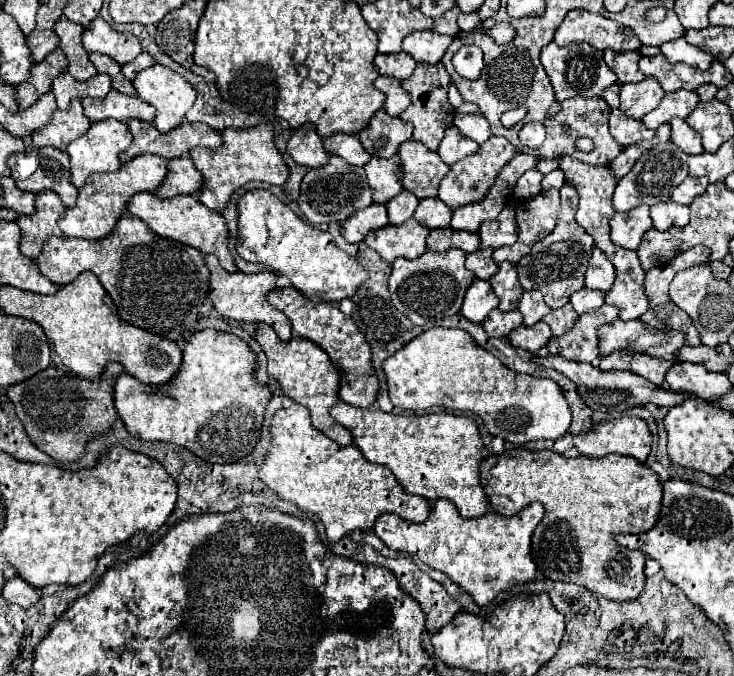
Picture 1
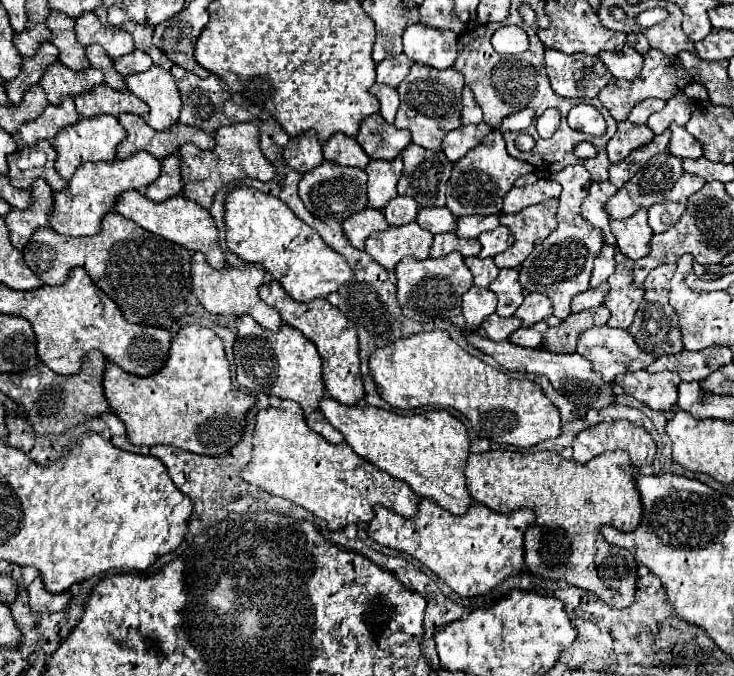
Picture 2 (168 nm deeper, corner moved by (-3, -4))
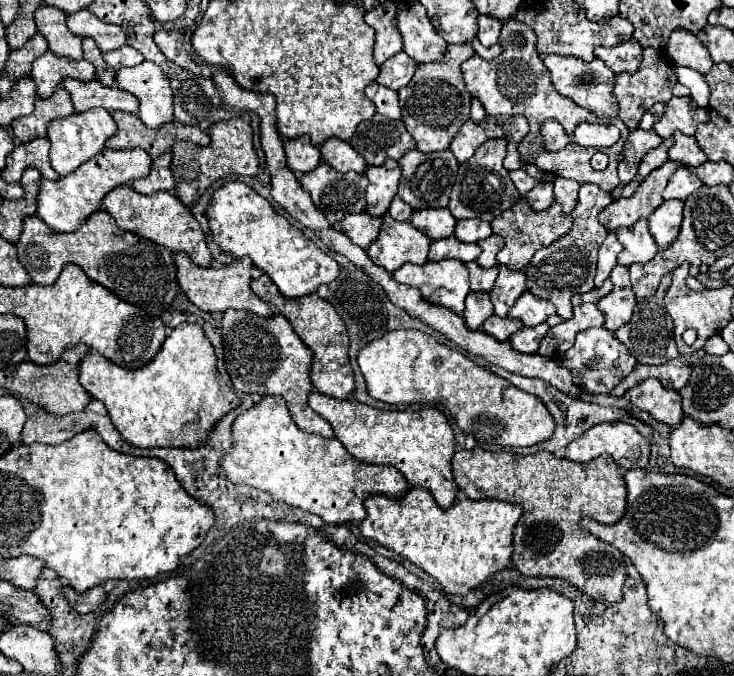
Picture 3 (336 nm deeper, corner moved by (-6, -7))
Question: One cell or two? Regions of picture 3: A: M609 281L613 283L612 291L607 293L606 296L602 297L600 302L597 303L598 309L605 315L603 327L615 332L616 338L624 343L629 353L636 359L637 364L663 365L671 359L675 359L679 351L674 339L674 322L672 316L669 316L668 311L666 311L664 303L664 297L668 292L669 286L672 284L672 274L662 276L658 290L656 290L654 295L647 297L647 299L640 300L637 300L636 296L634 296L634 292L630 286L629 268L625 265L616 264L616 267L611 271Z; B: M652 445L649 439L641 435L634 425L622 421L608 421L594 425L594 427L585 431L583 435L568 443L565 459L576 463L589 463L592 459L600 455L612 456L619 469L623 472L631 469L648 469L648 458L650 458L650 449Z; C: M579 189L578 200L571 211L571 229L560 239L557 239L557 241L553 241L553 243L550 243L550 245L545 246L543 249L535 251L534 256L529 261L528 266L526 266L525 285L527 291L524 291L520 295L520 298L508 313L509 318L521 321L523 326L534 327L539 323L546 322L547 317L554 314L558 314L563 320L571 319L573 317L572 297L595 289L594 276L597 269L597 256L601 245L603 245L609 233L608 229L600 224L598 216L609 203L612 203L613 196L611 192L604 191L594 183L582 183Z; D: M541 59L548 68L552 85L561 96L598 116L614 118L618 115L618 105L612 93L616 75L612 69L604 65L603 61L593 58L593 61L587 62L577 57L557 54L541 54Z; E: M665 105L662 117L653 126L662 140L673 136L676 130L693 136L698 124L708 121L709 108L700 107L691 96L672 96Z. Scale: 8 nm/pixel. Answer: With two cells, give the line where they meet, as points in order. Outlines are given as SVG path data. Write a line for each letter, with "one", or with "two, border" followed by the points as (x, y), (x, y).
A: two, border (637, 300), (634, 311), (631, 314), (631, 319), (614, 331)
B: one
C: two, border (527, 291), (531, 291), (537, 296), (549, 300), (553, 304), (556, 313)
D: one
E: one

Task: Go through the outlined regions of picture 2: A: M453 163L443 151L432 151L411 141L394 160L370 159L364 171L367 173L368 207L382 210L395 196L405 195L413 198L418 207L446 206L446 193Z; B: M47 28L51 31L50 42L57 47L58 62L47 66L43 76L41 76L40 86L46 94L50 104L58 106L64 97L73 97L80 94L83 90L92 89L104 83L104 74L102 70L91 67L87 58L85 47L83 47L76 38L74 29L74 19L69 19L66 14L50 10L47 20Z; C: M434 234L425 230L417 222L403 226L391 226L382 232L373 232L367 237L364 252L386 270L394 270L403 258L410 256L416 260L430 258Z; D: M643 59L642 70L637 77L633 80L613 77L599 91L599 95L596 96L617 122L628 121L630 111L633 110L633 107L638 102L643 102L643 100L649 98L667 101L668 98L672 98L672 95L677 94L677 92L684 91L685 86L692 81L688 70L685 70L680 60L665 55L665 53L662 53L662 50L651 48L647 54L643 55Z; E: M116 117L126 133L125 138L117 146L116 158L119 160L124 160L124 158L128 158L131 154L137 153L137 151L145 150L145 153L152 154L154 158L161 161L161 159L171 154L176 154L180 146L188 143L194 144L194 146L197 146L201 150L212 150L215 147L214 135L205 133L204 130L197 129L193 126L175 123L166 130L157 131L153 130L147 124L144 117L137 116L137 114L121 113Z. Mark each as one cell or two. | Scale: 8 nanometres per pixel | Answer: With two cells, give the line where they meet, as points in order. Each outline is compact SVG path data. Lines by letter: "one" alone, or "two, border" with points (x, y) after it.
A: two, border (400, 157), (403, 167), (401, 175), (396, 181), (395, 187), (398, 194)
B: two, border (58, 62), (60, 61), (70, 69), (76, 70), (90, 67)
C: one
D: one
E: one

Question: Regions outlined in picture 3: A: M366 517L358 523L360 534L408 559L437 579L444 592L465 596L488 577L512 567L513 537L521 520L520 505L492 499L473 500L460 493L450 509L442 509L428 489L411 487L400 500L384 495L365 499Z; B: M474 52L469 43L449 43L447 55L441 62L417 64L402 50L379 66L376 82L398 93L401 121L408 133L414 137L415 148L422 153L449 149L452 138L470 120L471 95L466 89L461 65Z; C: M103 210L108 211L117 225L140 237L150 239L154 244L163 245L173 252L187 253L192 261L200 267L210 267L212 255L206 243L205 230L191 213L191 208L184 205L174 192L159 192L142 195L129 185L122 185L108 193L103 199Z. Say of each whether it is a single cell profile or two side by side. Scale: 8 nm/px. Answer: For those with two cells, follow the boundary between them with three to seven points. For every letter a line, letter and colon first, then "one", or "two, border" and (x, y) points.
A: one
B: two, border (417, 64), (408, 83), (396, 91)
C: one

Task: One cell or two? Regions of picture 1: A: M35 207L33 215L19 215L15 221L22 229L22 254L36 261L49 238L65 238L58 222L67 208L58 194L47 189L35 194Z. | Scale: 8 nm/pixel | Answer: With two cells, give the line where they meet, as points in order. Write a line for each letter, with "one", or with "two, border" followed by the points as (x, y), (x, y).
A: one

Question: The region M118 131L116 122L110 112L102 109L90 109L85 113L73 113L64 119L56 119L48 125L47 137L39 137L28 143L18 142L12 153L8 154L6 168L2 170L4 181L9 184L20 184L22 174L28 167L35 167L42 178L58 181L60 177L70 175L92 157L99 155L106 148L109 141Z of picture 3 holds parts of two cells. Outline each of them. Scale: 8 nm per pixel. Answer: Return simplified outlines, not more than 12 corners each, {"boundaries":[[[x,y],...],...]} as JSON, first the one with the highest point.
{"boundaries":[[[90,109],[48,125],[50,164],[66,177],[99,155],[118,131]],[[47,137],[16,143],[8,154],[4,181],[20,184],[28,167],[44,179],[60,177],[50,164]]]}

